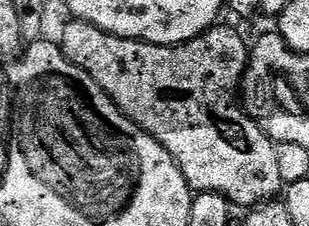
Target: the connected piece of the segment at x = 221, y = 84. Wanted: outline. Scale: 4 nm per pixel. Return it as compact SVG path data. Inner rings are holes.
M72 19L69 22L64 34L58 37L60 49L104 88L110 100L139 129L145 129L159 145L166 147L193 191L220 193L236 207L255 207L281 196L285 184L278 168L277 142L265 135L243 104L237 103L244 73L248 70L249 42L244 42L223 23L181 45L151 45L145 41L115 37L88 21Z

